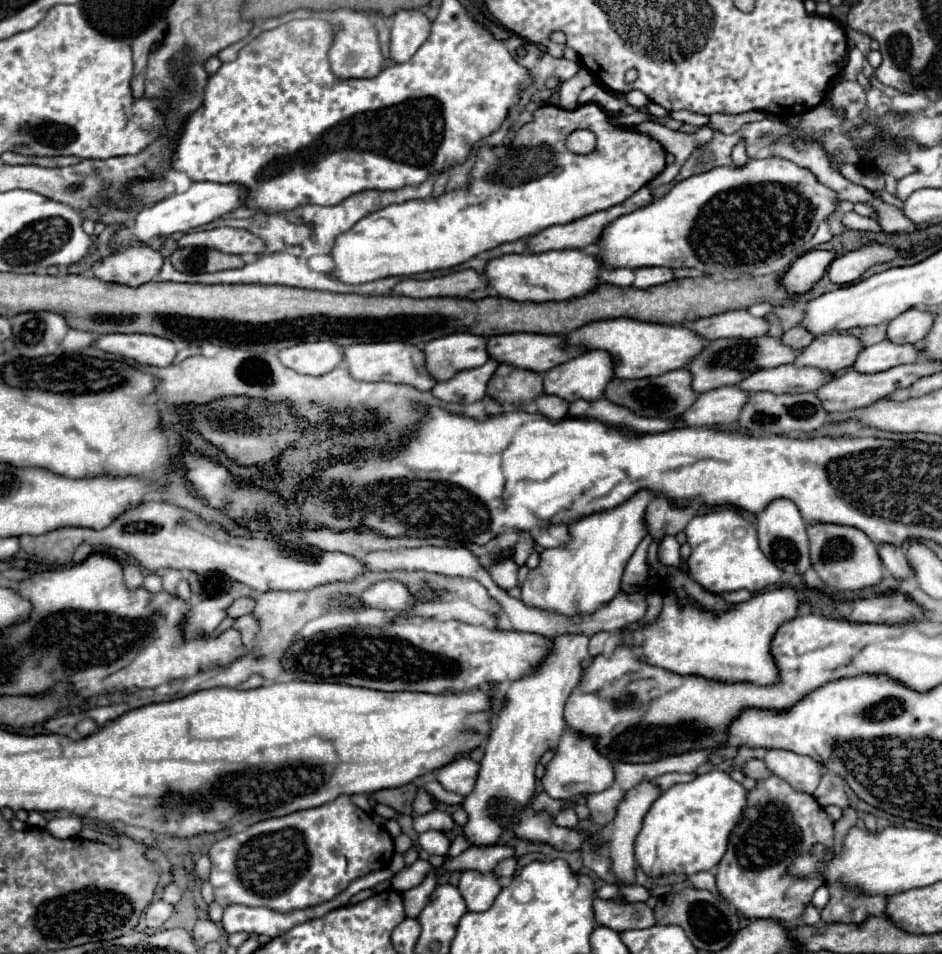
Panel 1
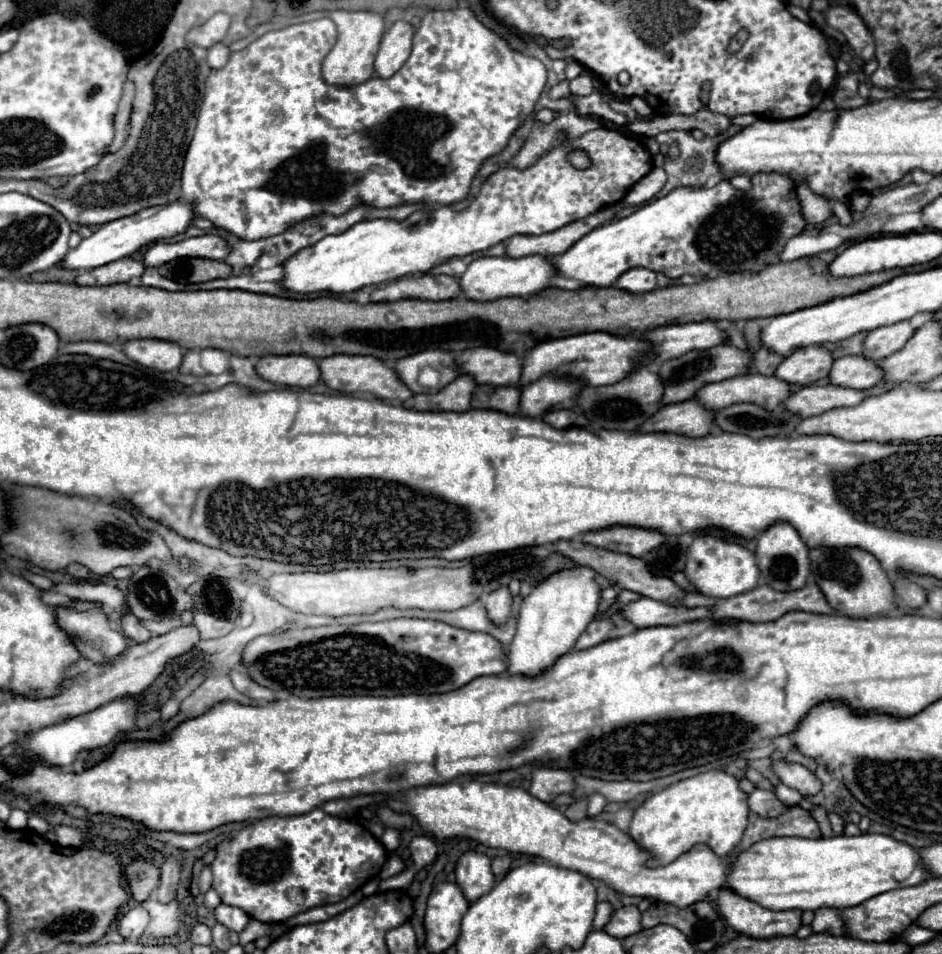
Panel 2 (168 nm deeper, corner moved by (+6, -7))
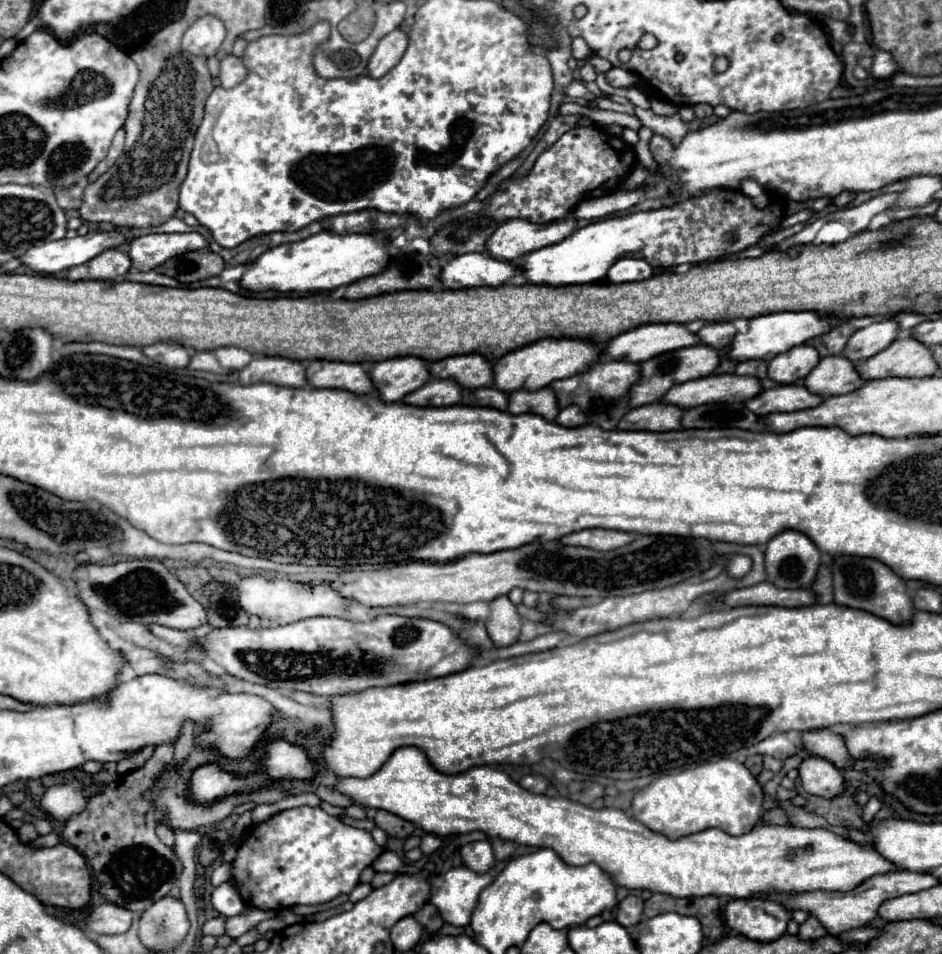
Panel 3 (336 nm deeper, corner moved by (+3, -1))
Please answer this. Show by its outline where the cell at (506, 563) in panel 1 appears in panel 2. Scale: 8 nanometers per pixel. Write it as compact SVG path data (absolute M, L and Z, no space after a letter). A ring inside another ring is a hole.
M500 586L494 592L482 594L480 600L484 602L492 622L496 622L496 624L506 622L506 618L510 616L510 604L512 604L512 594L510 594L508 586Z

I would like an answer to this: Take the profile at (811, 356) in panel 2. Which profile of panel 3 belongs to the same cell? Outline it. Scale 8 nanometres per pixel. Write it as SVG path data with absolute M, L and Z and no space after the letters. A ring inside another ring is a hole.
M801 344L769 360L767 376L779 384L795 384L803 380L819 362L819 354L813 346Z

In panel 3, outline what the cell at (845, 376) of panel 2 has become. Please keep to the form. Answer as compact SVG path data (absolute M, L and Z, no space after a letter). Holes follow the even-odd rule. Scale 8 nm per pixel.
M825 356L819 364L805 376L805 388L817 396L839 396L857 390L865 380L855 370L855 364L845 356Z

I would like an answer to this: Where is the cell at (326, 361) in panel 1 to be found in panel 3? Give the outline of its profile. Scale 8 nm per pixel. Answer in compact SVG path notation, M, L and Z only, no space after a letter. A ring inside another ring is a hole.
M255 356L243 370L239 370L239 384L247 386L255 382L269 382L285 388L303 388L307 386L305 366L287 358Z

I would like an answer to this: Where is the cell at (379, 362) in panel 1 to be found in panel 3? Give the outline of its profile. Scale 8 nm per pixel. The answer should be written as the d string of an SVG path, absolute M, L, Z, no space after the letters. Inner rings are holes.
M313 360L305 368L307 382L313 388L339 388L353 394L369 394L373 384L359 364Z

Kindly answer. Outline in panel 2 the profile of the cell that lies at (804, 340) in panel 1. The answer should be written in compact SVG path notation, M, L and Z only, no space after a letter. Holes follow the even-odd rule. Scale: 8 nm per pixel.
M760 348L756 350L754 354L754 362L752 362L752 370L758 372L758 374L766 374L766 376L772 376L778 368L778 364L784 360L784 356L768 350L768 348Z

